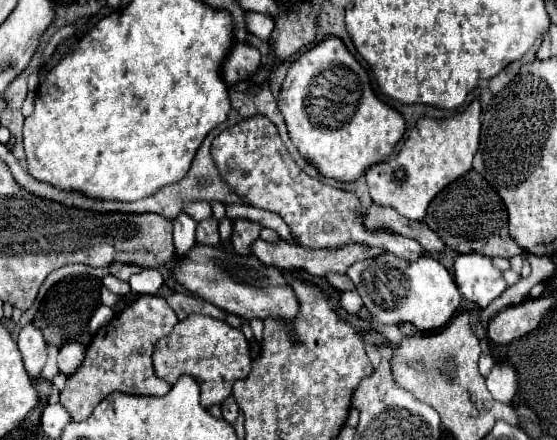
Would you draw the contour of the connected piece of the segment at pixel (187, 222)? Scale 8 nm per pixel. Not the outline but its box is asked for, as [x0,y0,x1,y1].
[174,213,198,255]

